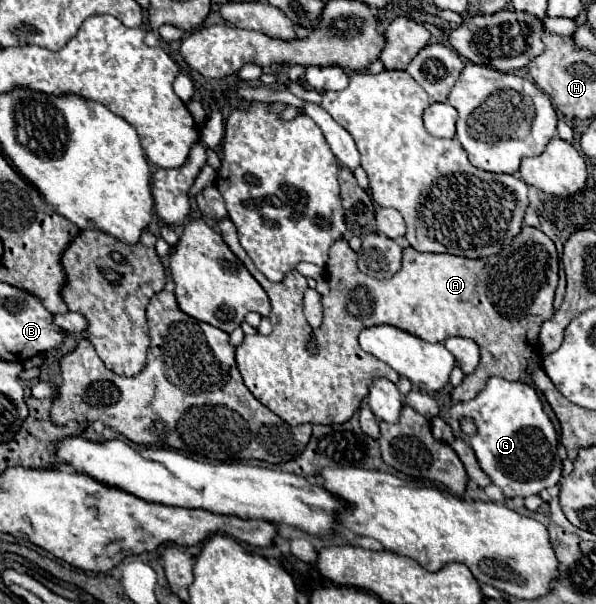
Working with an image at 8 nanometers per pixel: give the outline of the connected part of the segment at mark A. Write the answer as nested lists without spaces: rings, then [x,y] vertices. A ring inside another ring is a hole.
[[[221,219],[219,229],[229,249],[245,263],[271,299],[269,321],[273,333],[267,337],[257,333],[247,335],[235,349],[237,369],[255,399],[289,425],[345,423],[359,409],[375,377],[389,377],[397,383],[399,375],[389,365],[367,355],[357,345],[357,333],[369,325],[395,325],[429,343],[445,341],[453,335],[473,339],[479,345],[480,362],[475,373],[461,383],[465,401],[469,401],[485,387],[489,377],[517,381],[533,355],[533,347],[537,351],[539,325],[553,317],[553,297],[559,277],[557,251],[543,231],[529,225],[501,253],[491,257],[491,273],[489,259],[421,253],[407,247],[399,273],[391,279],[371,279],[357,269],[357,253],[345,239],[339,239],[329,249],[333,253],[331,291],[321,297],[325,313],[323,325],[317,331],[309,327],[303,315],[303,277],[291,271],[283,283],[271,283],[243,251],[233,221]],[[495,259],[505,259],[505,263],[495,263]],[[493,287],[495,295],[491,299]],[[311,335],[317,341],[315,355],[307,351]]]

